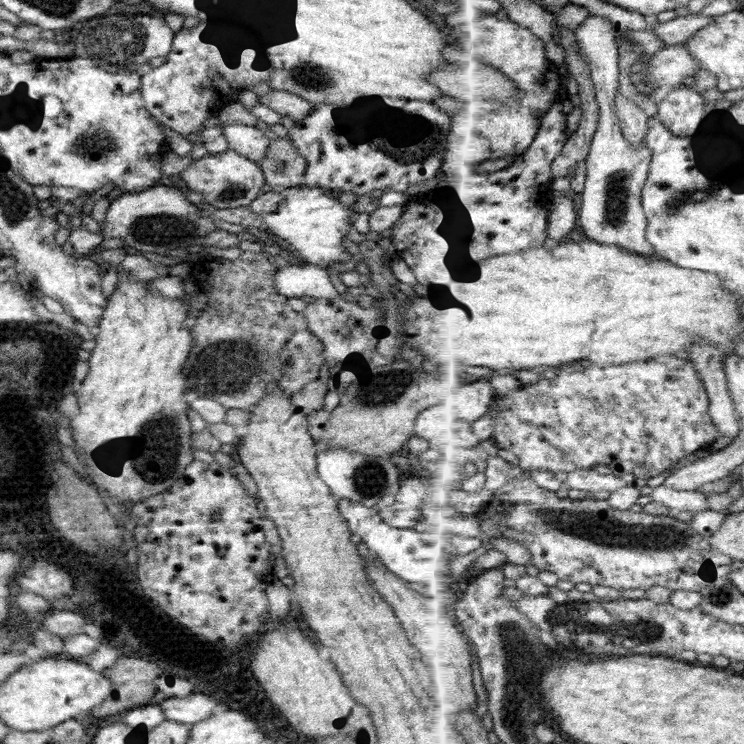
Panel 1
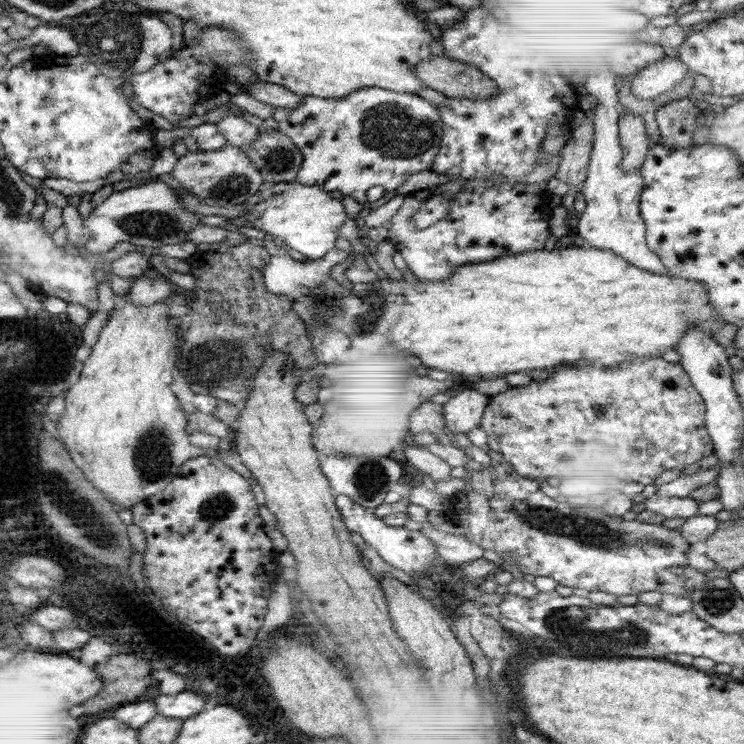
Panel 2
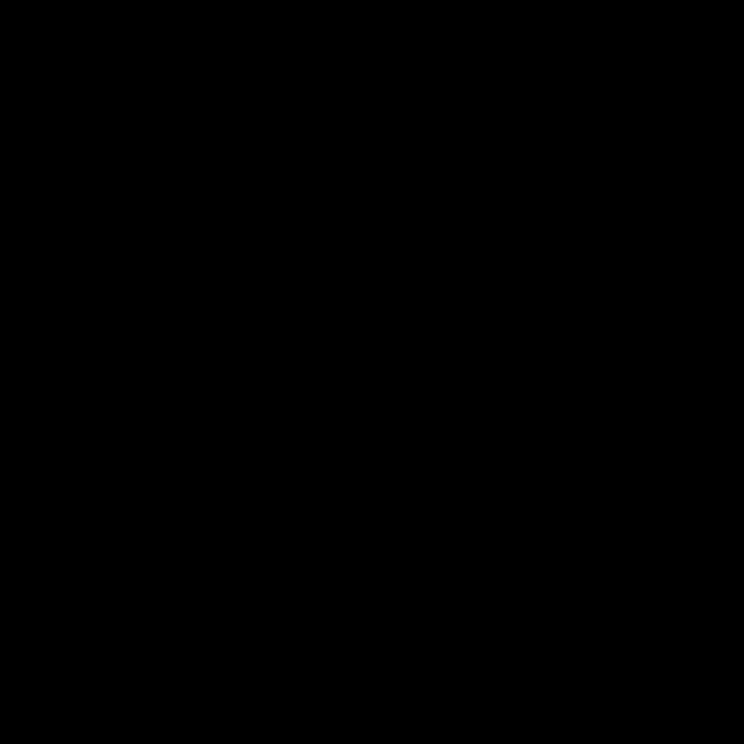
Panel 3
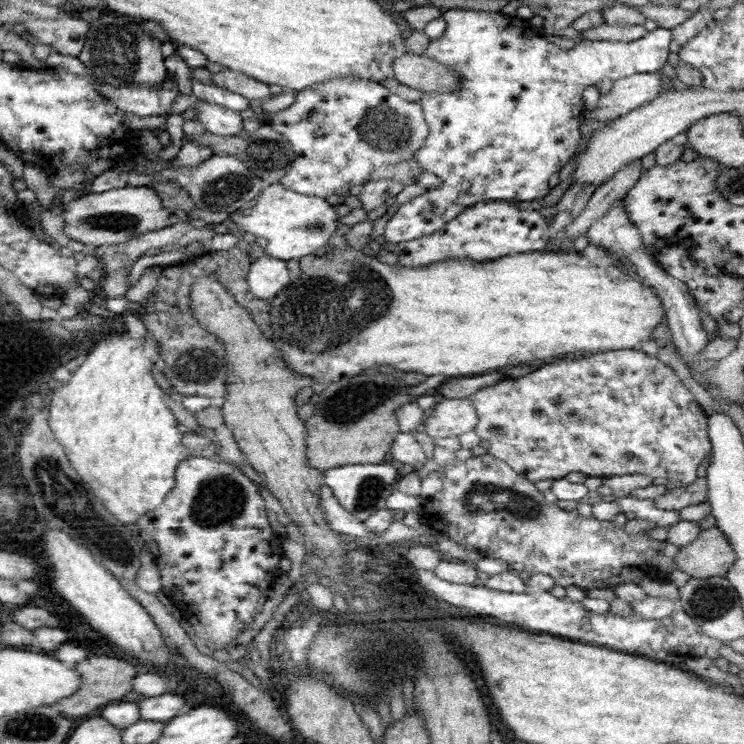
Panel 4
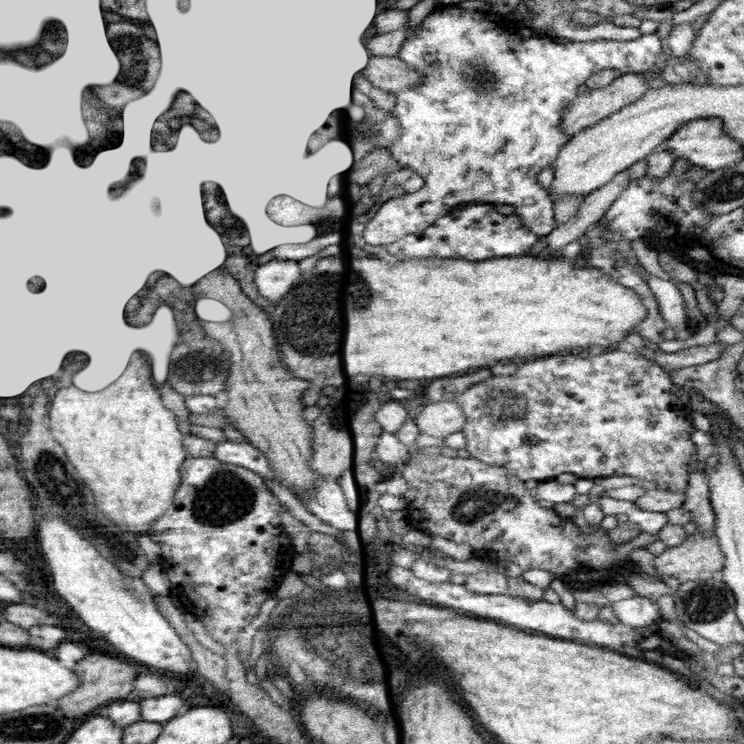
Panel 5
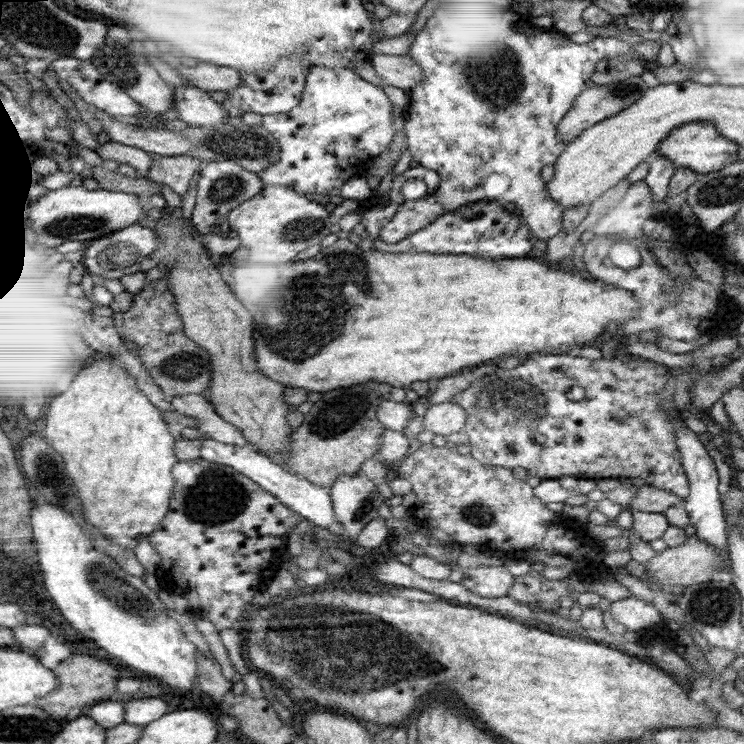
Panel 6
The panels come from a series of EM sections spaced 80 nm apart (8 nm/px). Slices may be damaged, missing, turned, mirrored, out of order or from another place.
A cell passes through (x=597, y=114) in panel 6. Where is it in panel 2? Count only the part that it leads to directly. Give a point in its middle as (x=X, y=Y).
(x=666, y=74)

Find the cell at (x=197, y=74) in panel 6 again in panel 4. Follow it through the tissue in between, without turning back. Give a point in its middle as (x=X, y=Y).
(x=252, y=89)

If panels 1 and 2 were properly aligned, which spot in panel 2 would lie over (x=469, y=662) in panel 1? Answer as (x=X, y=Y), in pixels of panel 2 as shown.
(x=469, y=667)

